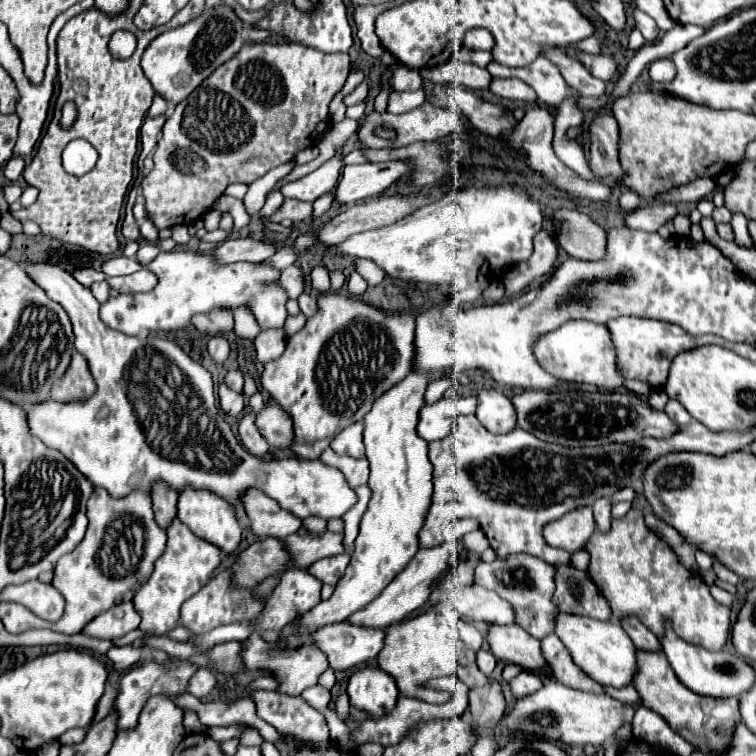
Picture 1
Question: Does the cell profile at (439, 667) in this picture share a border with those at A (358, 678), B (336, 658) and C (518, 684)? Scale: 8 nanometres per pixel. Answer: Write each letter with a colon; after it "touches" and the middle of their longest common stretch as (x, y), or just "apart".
A: touches (389, 675)
B: touches (383, 642)
C: apart

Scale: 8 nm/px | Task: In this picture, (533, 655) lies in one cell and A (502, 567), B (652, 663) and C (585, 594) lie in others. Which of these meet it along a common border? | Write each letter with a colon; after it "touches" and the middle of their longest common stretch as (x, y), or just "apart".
A: touches (527, 631)
B: apart
C: apart

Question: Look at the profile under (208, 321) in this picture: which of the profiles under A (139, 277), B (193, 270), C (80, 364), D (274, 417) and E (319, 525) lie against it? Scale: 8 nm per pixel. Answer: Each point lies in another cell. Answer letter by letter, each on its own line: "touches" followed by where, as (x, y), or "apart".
A: apart
B: touches (210, 311)
C: apart
D: apart
E: apart

